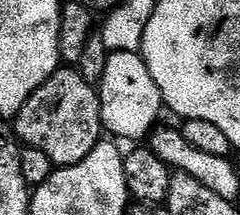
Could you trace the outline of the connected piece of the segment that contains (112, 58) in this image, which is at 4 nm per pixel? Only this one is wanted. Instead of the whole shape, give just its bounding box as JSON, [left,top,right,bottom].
[98,52,164,142]

